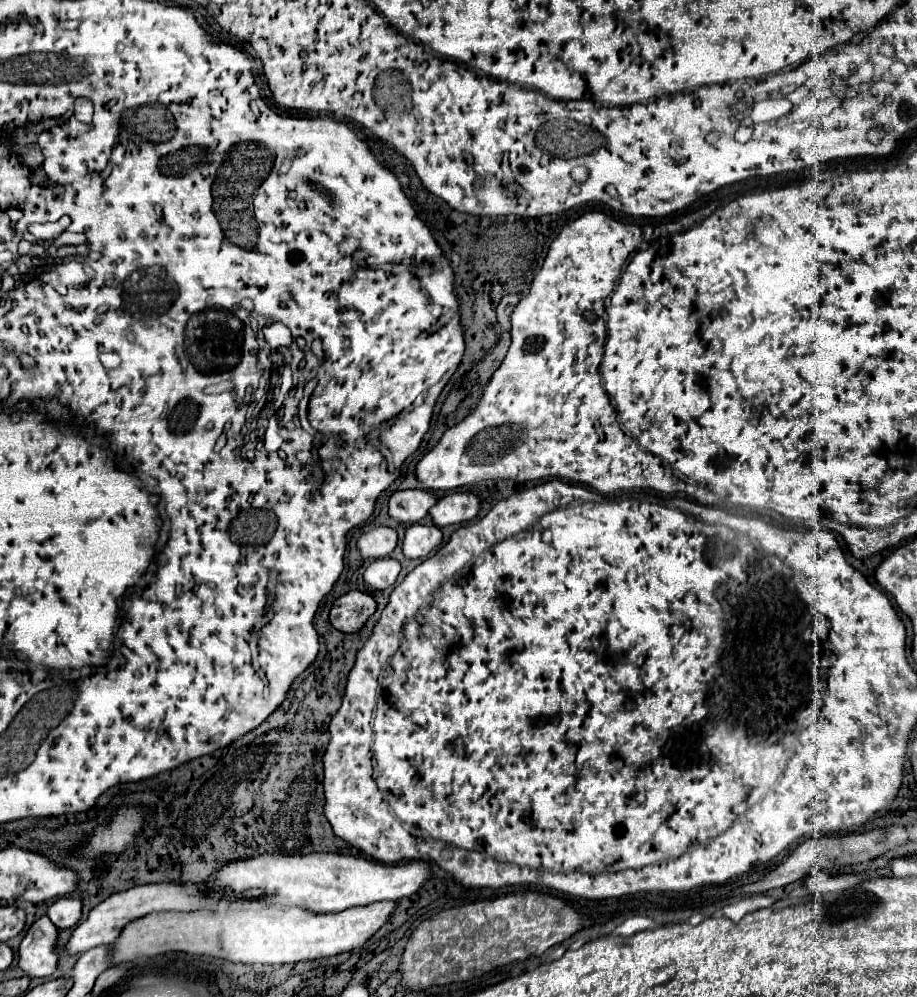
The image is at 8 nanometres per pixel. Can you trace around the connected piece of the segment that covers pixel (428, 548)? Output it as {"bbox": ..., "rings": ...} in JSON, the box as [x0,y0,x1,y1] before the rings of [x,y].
{"bbox":[402,524,442,558],"rings":[[[412,524],[406,528],[402,554],[406,558],[426,558],[440,542],[442,532],[434,524]]]}

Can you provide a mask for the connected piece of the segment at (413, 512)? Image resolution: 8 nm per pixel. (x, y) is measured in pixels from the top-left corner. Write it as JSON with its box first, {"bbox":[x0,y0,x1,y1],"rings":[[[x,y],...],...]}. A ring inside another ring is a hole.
{"bbox":[388,490,436,522],"rings":[[[398,490],[390,496],[388,514],[398,522],[418,522],[434,504],[436,498],[426,490]]]}

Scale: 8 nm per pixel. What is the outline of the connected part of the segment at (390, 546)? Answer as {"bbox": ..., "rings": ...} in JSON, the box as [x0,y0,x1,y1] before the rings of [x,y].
{"bbox":[358,526,398,560],"rings":[[[378,526],[364,532],[358,538],[358,552],[362,558],[376,560],[376,558],[388,556],[396,548],[396,544],[398,544],[398,534],[392,528]]]}

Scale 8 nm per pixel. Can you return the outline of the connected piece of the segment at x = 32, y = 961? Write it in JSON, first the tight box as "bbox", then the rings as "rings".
{"bbox":[18,916,58,978],"rings":[[[40,916],[26,930],[18,948],[18,966],[30,978],[50,976],[56,970],[58,954],[54,952],[58,928],[48,916]]]}

